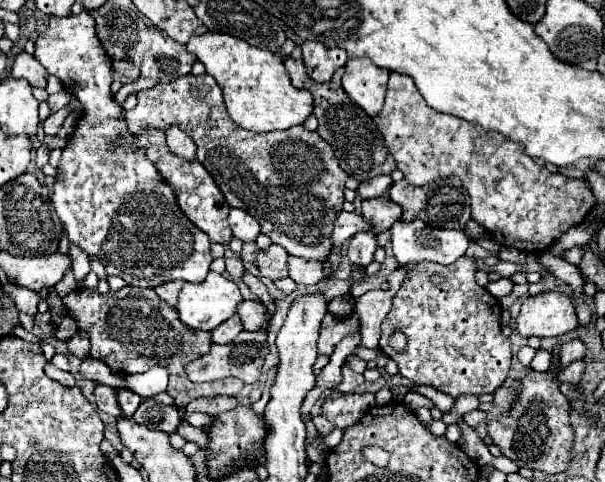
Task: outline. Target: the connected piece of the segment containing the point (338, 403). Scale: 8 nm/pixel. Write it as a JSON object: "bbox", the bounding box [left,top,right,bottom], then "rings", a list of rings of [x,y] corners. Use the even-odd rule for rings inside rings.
{"bbox":[323,394,375,430],"rings":[[[333,394],[323,402],[323,416],[341,430],[357,424],[369,408],[375,406],[375,394]]]}

